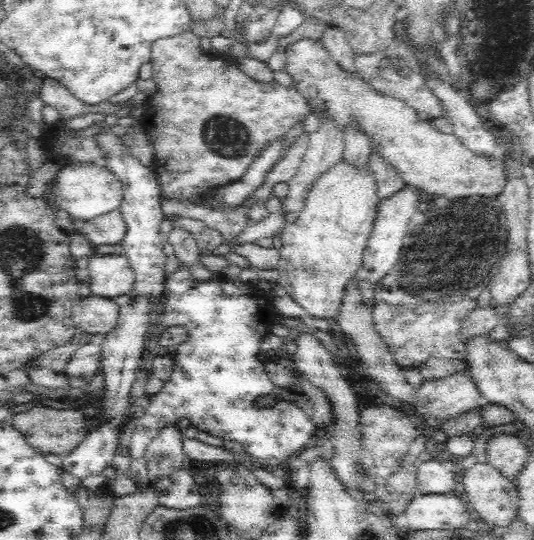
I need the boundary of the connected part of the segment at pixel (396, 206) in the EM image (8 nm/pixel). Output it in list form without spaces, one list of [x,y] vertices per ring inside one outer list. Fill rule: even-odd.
[[[406,185],[397,194],[389,196],[389,198],[385,198],[379,203],[372,233],[369,235],[367,248],[365,248],[363,260],[361,260],[361,268],[355,274],[357,281],[365,281],[376,285],[393,270],[400,260],[404,239],[409,234],[408,228],[411,216],[417,211],[418,205],[425,198],[423,192]]]

